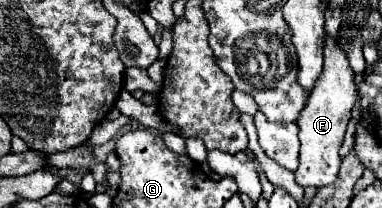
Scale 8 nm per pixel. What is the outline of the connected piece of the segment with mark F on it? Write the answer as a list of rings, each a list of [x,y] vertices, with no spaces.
[[[326,38],[324,44],[324,72],[318,78],[318,84],[308,94],[308,100],[300,112],[298,126],[300,126],[300,166],[294,172],[296,182],[302,188],[322,188],[332,184],[338,178],[342,158],[338,154],[342,142],[346,124],[350,120],[350,110],[356,102],[356,86],[354,86],[354,72],[350,64],[346,64],[346,56],[342,56],[342,50],[336,44],[336,38]]]

